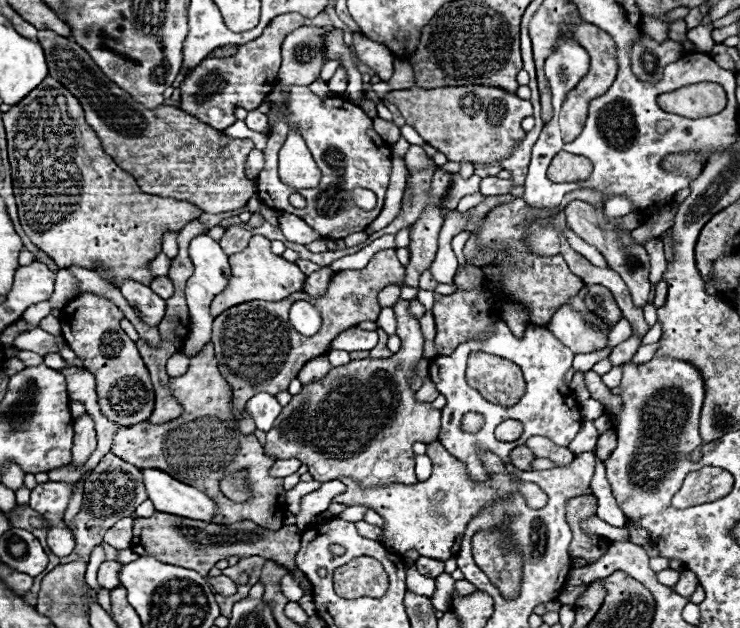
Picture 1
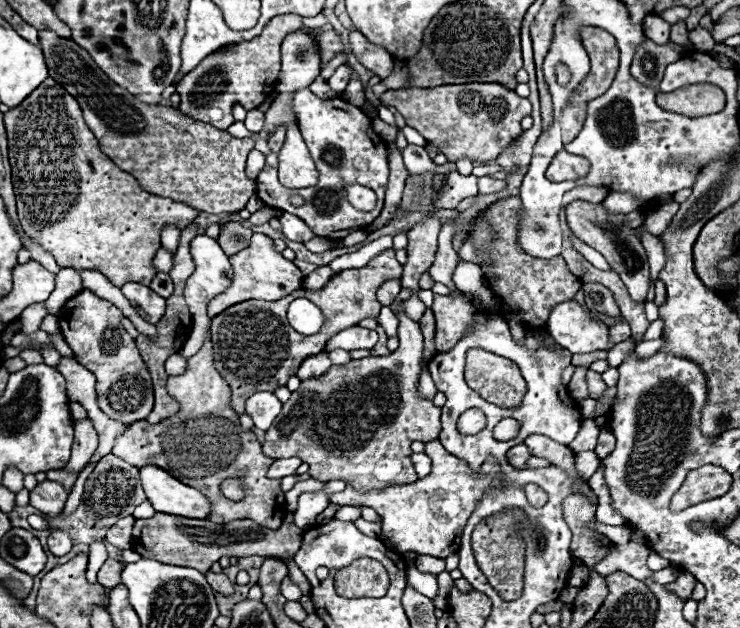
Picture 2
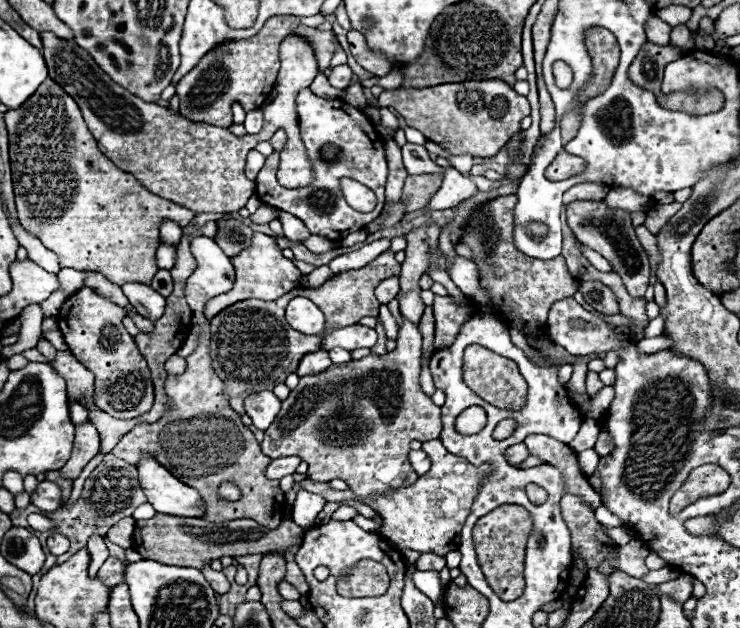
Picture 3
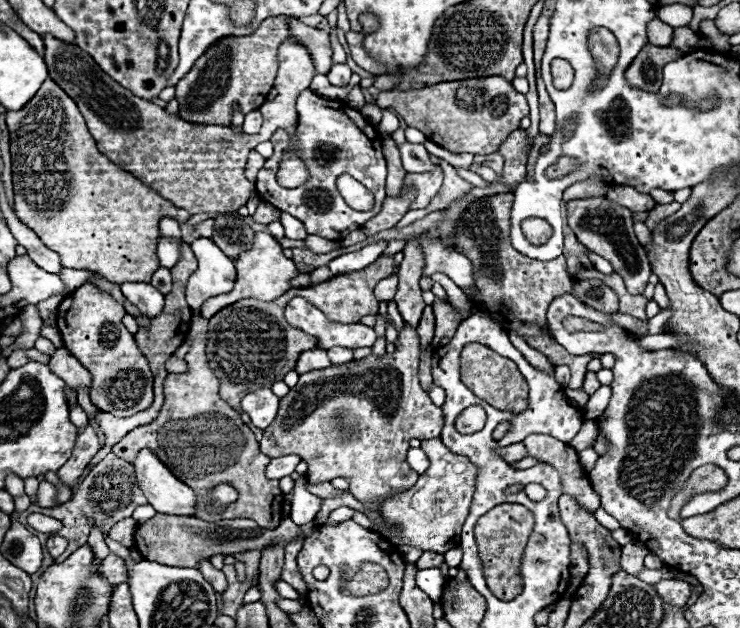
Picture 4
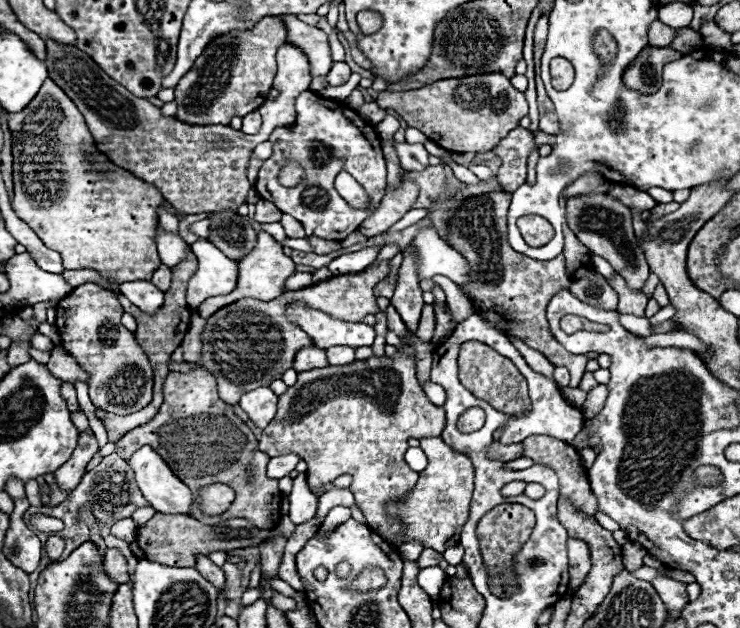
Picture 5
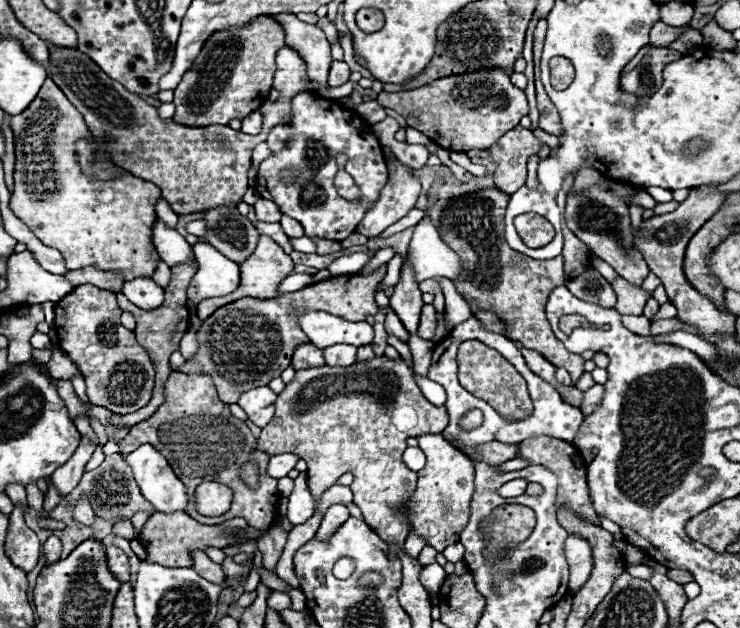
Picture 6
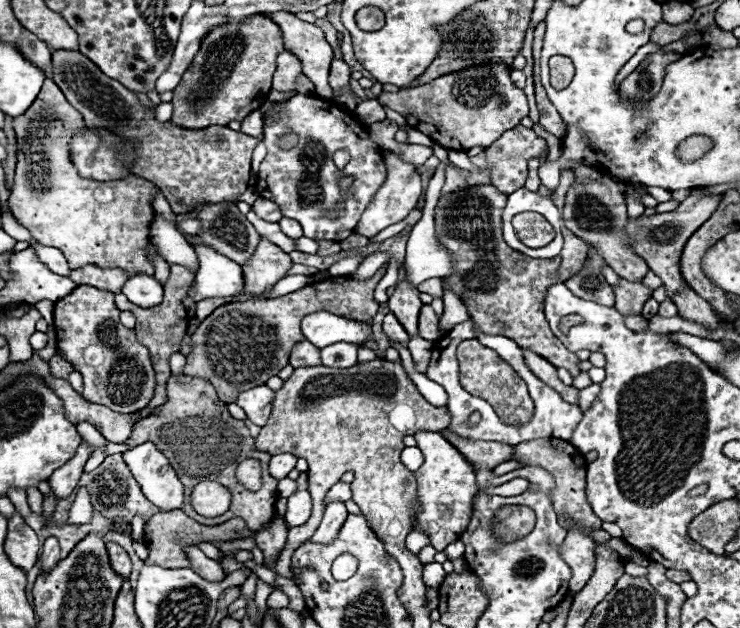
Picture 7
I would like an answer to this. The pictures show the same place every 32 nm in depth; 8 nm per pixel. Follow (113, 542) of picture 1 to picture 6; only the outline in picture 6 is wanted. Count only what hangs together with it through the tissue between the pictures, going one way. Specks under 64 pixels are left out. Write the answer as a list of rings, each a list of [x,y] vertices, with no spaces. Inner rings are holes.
[[[124,520],[124,522],[116,522],[112,526],[112,534],[120,536],[120,538],[126,538],[126,540],[134,540],[134,524],[132,520]]]

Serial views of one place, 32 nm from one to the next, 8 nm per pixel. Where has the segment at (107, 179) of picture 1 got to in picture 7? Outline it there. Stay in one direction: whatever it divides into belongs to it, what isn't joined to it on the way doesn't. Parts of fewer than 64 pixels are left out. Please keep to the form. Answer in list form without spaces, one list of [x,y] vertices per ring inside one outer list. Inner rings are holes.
[[[44,80],[44,86],[32,106],[18,118],[14,118],[14,132],[16,132],[16,176],[14,188],[10,192],[10,210],[20,224],[24,224],[30,234],[44,246],[58,248],[66,260],[70,270],[94,264],[98,268],[122,268],[126,270],[128,278],[138,274],[154,274],[154,264],[148,258],[148,244],[150,244],[150,224],[154,220],[154,196],[158,188],[148,180],[138,176],[126,176],[122,180],[98,182],[86,180],[78,176],[70,160],[70,140],[74,132],[84,128],[82,114],[66,100],[62,90],[52,82]]]

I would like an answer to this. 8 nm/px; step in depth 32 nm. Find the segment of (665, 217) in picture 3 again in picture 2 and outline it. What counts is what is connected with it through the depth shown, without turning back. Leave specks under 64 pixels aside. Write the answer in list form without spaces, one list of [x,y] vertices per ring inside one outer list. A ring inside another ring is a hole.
[[[670,202],[670,204],[662,204],[662,208],[658,206],[656,210],[652,210],[648,216],[646,216],[646,222],[644,222],[644,228],[652,234],[652,236],[660,236],[672,222],[674,214],[678,212],[680,204],[678,202]]]

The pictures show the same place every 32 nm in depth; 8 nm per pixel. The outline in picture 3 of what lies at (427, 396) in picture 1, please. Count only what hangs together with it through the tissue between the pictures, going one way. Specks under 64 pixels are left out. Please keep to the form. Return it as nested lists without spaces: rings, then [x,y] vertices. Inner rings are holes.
[[[422,358],[422,372],[420,372],[420,386],[422,386],[422,392],[426,396],[432,396],[434,394],[434,384],[432,384],[432,376],[430,376],[430,370],[428,370],[428,358]]]

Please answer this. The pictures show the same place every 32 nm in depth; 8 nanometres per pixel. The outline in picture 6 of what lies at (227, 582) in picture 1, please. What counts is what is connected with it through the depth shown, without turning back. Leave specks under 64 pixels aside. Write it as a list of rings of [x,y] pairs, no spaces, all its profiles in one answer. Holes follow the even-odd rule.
[[[192,552],[192,558],[194,558],[194,566],[192,566],[192,568],[194,568],[202,578],[206,578],[206,580],[210,580],[210,582],[214,582],[214,584],[222,584],[222,582],[224,582],[222,566],[214,564],[204,552]]]

